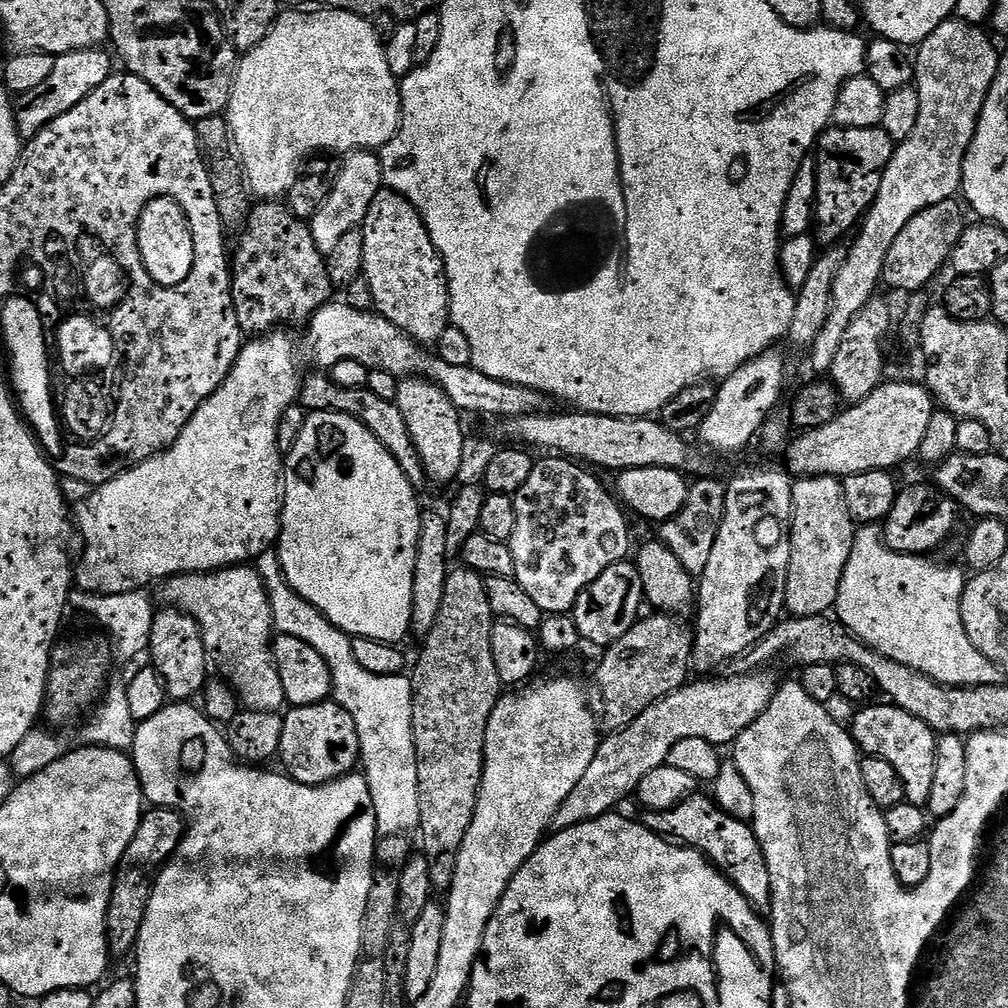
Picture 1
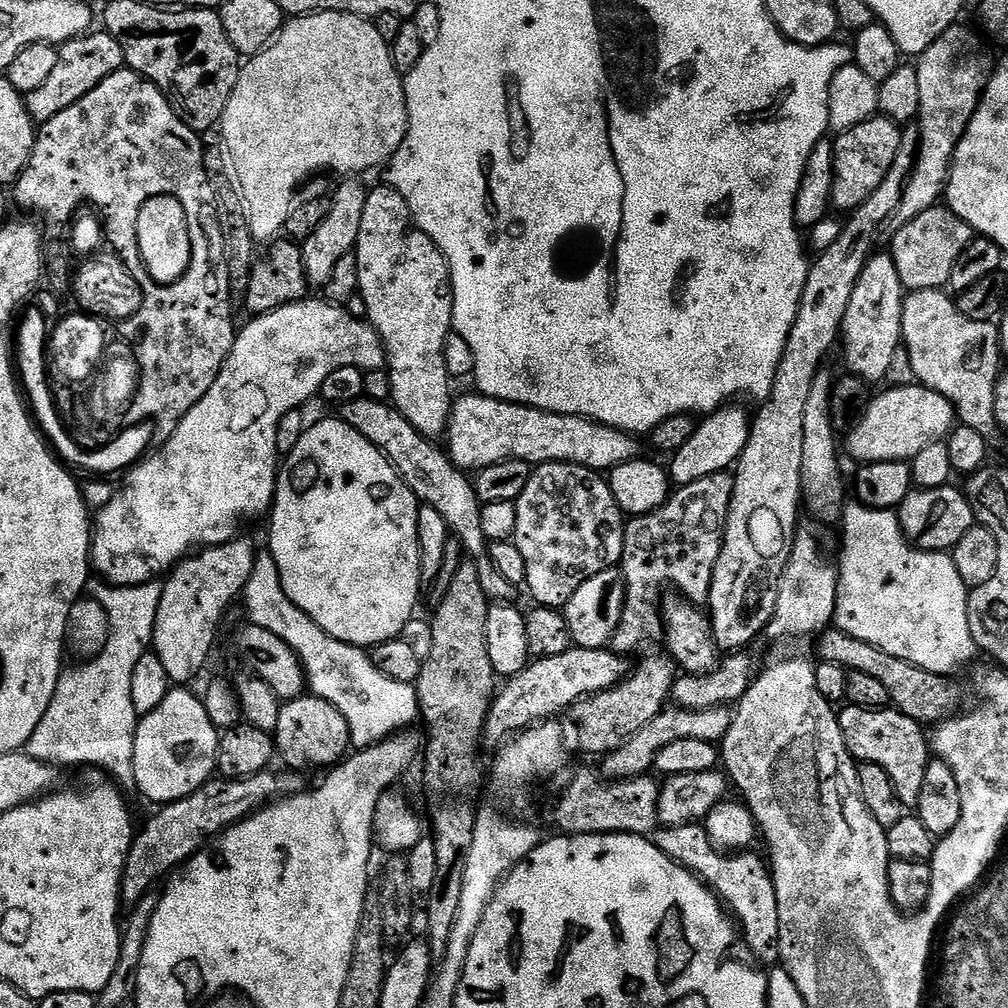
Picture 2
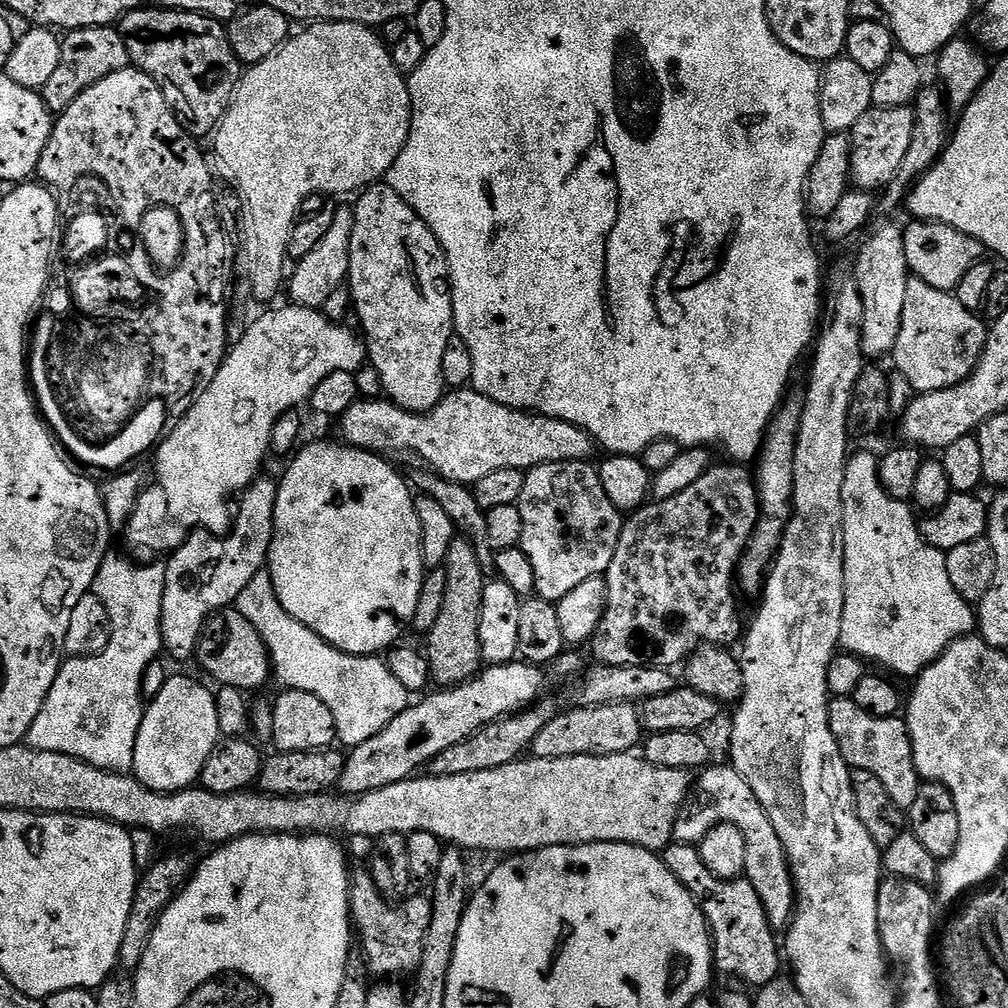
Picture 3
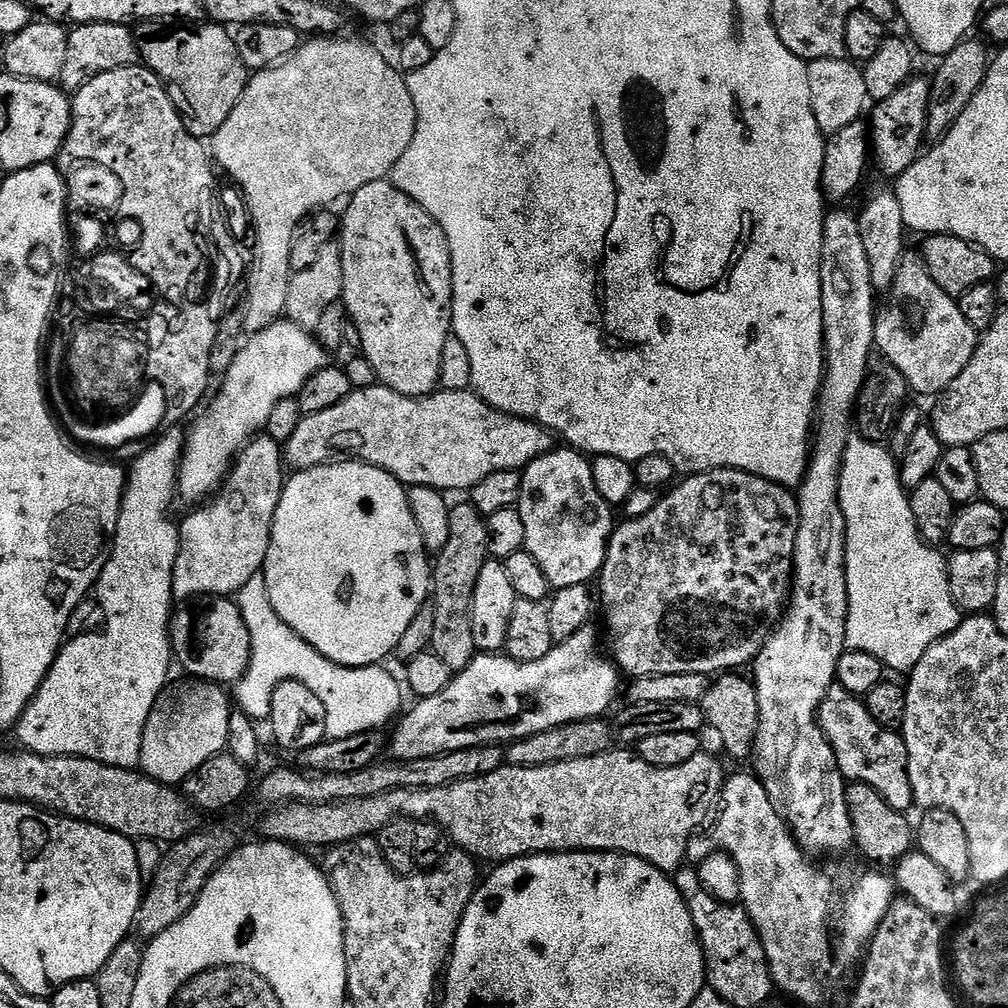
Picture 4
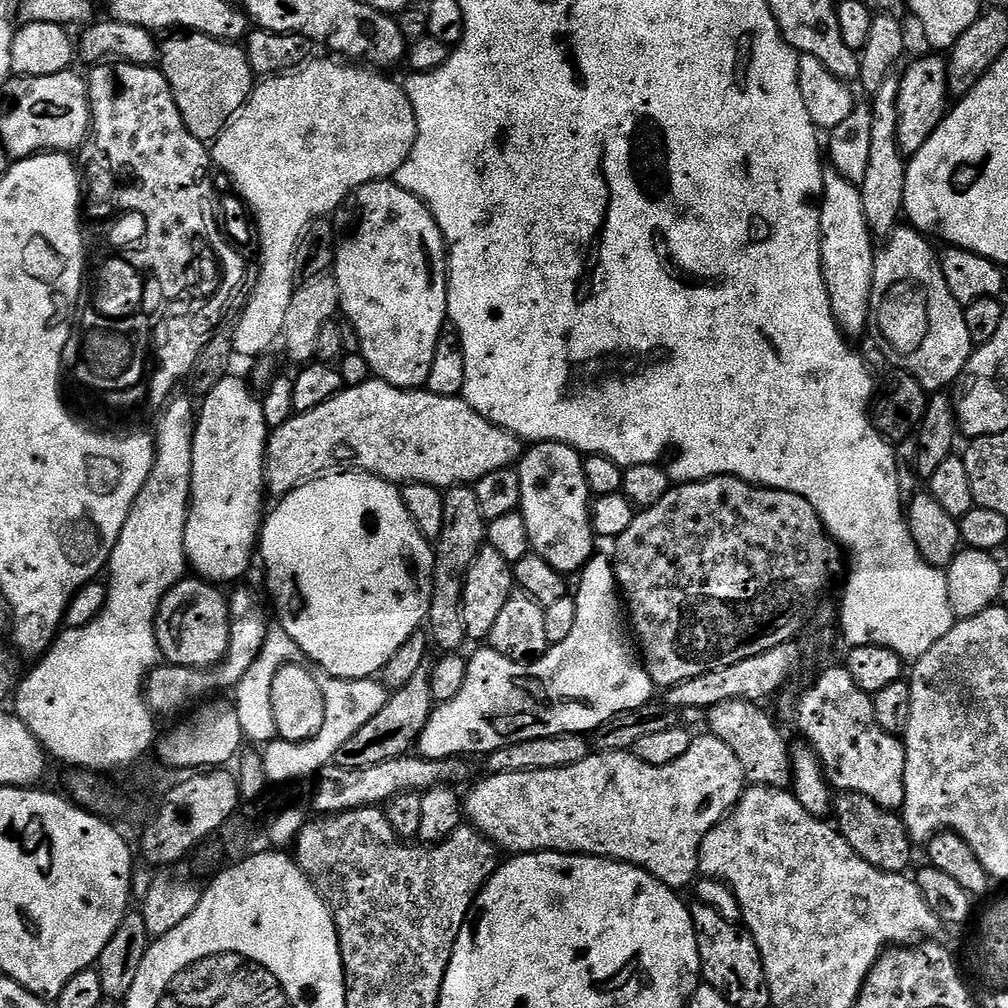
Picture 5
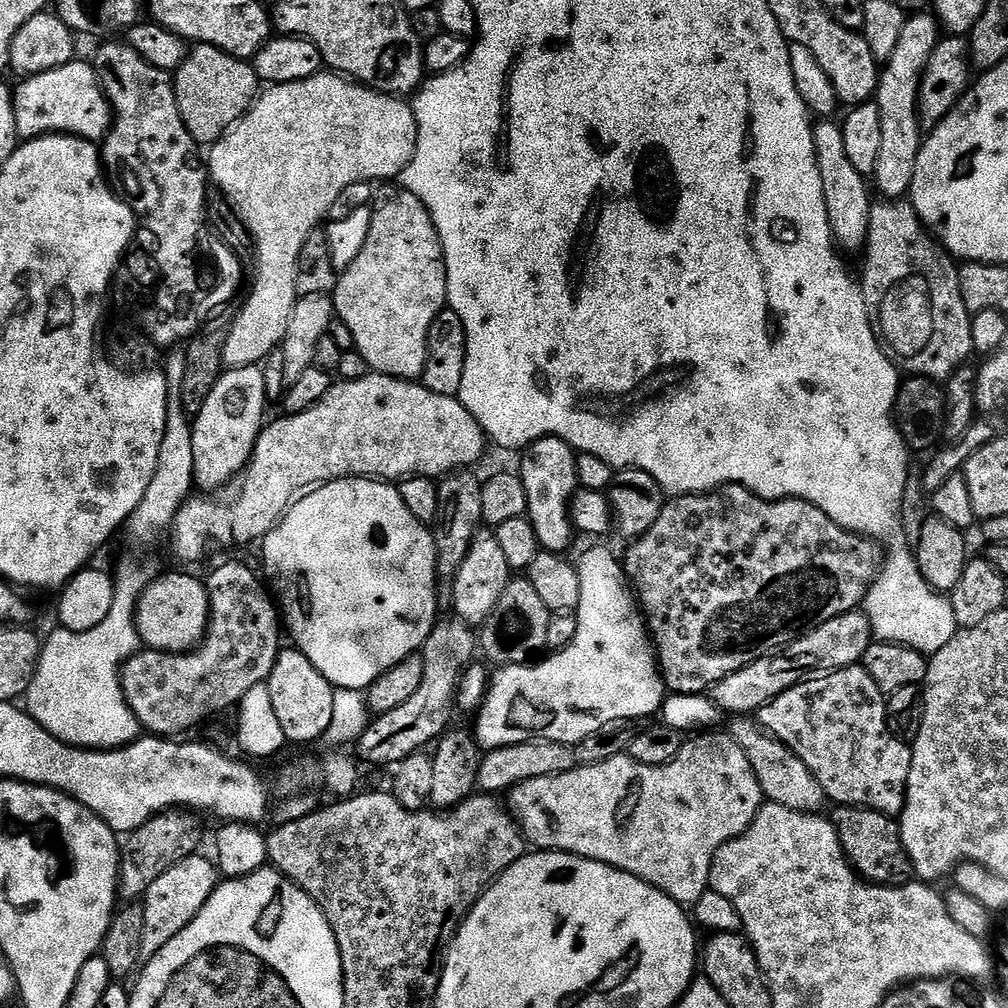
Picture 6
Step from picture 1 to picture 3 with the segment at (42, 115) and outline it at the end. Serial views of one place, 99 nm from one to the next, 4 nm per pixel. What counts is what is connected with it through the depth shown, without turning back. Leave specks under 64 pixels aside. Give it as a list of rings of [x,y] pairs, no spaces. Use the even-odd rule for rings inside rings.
[[[115,27],[80,28],[77,32],[68,32],[61,39],[60,49],[62,58],[58,70],[54,70],[50,82],[46,82],[42,90],[44,104],[53,114],[66,111],[90,86],[94,86],[111,72],[127,68],[130,64],[126,42]]]

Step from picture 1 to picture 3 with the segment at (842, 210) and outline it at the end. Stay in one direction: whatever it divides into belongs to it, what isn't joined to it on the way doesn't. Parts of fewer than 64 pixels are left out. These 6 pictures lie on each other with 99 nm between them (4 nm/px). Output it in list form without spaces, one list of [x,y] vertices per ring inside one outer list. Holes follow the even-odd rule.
[[[871,107],[868,112],[858,120],[850,131],[852,142],[852,178],[851,183],[857,189],[873,194],[887,188],[889,182],[898,174],[902,162],[906,158],[906,150],[910,150],[910,138],[914,134],[916,113],[911,107],[906,108],[878,108]]]

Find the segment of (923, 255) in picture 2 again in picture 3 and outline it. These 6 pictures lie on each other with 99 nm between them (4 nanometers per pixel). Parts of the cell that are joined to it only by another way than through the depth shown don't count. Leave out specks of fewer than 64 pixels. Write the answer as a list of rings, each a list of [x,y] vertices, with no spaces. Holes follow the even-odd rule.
[[[912,222],[904,228],[904,245],[908,271],[915,279],[926,282],[931,288],[955,293],[962,278],[981,259],[980,241],[948,224],[935,222]]]

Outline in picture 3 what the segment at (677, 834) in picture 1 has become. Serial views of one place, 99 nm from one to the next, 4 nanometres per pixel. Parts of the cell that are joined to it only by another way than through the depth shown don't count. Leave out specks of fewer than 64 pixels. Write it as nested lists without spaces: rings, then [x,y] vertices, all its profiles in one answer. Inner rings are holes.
[[[673,842],[662,853],[666,865],[690,890],[690,894],[699,901],[708,923],[708,931],[712,934],[712,958],[717,973],[729,976],[732,980],[741,980],[749,984],[752,990],[759,990],[771,980],[781,975],[782,948],[776,944],[777,929],[768,920],[766,910],[762,906],[762,898],[758,898],[758,887],[747,878],[739,880],[720,880],[710,870],[706,870],[706,862],[702,862],[700,850],[696,844]]]

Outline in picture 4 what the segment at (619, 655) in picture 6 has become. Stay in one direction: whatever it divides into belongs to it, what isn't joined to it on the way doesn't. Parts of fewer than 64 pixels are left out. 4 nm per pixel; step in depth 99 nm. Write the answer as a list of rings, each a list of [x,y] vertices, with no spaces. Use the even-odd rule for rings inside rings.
[[[589,626],[580,631],[579,636],[572,636],[569,640],[557,643],[547,660],[539,660],[538,662],[522,662],[507,658],[477,658],[469,662],[468,667],[462,669],[460,673],[451,677],[451,683],[446,685],[444,692],[438,693],[435,699],[421,699],[419,701],[420,708],[416,708],[412,712],[412,716],[408,716],[404,720],[404,724],[397,723],[396,728],[396,752],[400,758],[415,758],[417,756],[441,756],[444,752],[450,752],[458,748],[486,748],[493,742],[515,742],[525,740],[539,732],[545,732],[556,727],[557,724],[576,724],[580,720],[594,720],[605,715],[604,711],[612,704],[612,699],[616,696],[616,676],[617,669],[614,667],[613,661],[606,658],[596,649],[596,632],[595,627]]]

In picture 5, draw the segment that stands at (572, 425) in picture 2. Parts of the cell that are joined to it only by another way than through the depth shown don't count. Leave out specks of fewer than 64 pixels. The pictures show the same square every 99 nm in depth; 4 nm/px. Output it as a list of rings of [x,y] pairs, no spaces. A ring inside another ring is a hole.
[[[370,378],[365,384],[359,384],[353,388],[345,387],[337,396],[330,398],[330,402],[322,402],[309,412],[293,415],[282,426],[271,429],[268,437],[268,448],[264,451],[264,482],[269,493],[276,498],[283,498],[292,489],[302,486],[306,482],[316,480],[319,476],[330,476],[334,472],[369,472],[371,476],[378,476],[381,480],[390,480],[397,486],[405,484],[429,484],[441,490],[447,490],[453,486],[472,486],[486,474],[494,474],[494,470],[513,467],[522,455],[522,441],[513,432],[507,432],[504,428],[494,426],[486,418],[482,418],[460,396],[439,396],[427,390],[409,390],[407,388],[395,388],[379,378]]]

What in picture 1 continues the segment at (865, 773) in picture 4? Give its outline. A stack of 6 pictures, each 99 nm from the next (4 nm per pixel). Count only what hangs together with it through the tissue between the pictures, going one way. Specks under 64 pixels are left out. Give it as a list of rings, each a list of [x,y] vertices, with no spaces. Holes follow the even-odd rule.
[[[891,702],[884,704],[869,703],[861,707],[860,712],[850,723],[850,731],[856,747],[864,756],[883,758],[890,762],[904,783],[905,801],[919,808],[924,808],[930,798],[930,790],[934,787],[934,770],[936,766],[936,748],[938,733],[922,718],[914,718],[914,714],[906,714],[906,710],[896,707]]]

